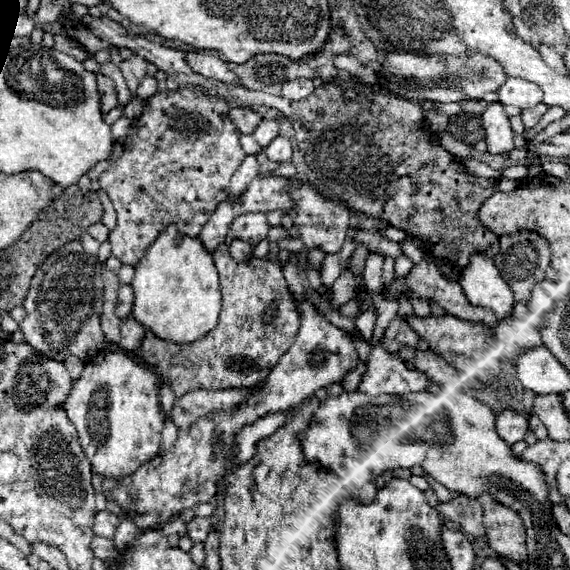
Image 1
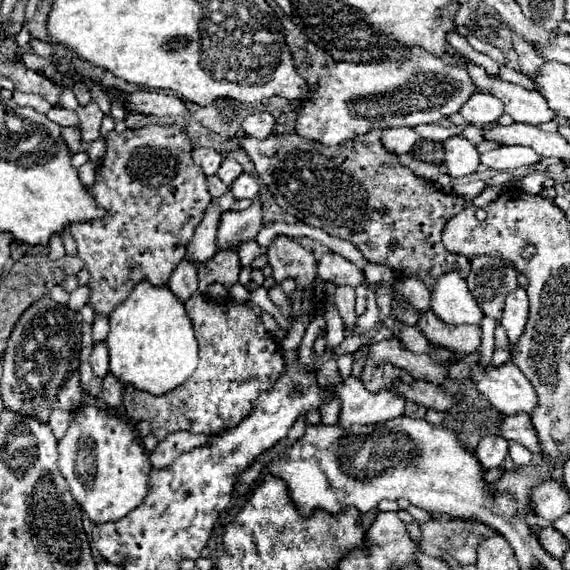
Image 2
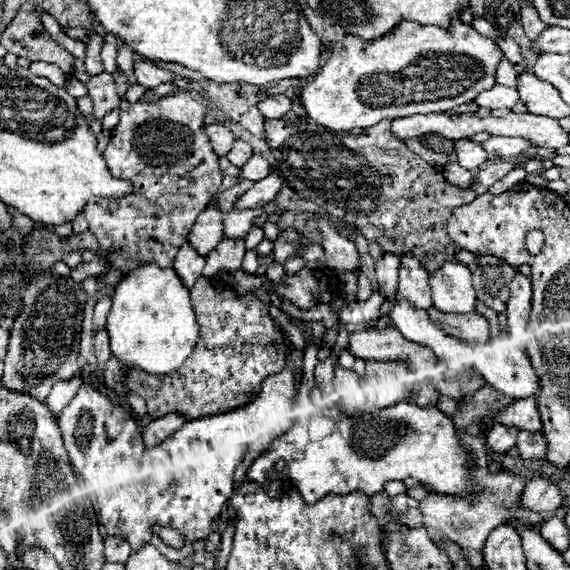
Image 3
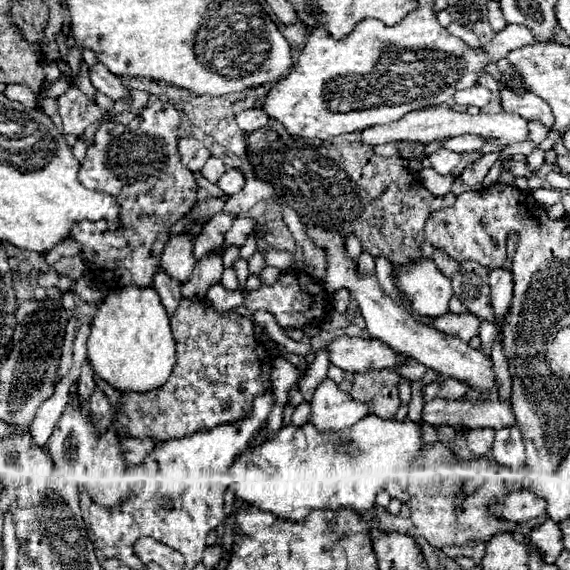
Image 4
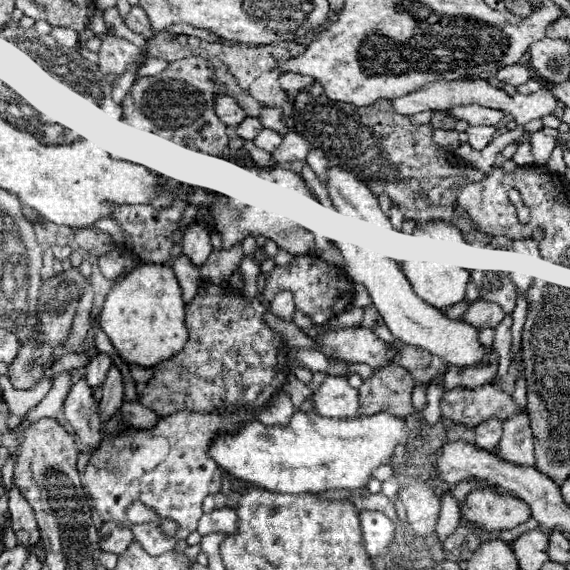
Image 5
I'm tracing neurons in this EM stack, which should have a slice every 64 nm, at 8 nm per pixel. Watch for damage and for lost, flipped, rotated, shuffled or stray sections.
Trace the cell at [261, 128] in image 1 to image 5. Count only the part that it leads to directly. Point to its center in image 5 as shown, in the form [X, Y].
[247, 131]

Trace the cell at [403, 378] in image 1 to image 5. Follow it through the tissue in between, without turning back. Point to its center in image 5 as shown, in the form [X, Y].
[336, 400]

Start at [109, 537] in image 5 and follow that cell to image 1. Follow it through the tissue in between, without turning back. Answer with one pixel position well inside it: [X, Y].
[106, 523]

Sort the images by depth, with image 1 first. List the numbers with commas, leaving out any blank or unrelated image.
1, 2, 3, 4, 5

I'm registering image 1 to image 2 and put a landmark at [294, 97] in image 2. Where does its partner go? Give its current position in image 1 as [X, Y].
[337, 66]

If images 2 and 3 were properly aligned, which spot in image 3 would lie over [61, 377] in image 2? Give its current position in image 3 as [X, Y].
[64, 349]

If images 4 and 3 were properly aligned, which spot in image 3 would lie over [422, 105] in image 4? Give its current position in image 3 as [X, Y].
[450, 104]

